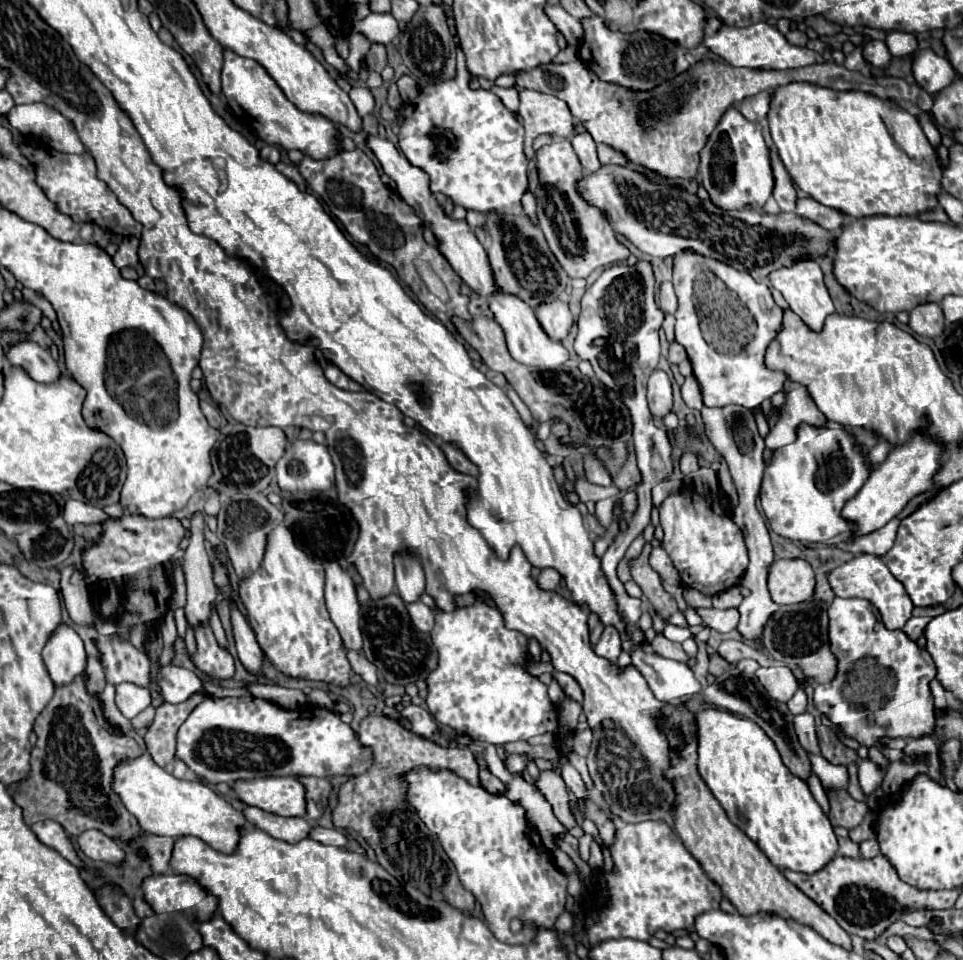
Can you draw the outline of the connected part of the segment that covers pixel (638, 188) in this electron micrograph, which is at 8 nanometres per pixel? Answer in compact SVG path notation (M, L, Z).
M602 166L598 172L588 174L580 180L582 196L598 206L610 226L626 236L638 250L646 252L648 256L676 256L678 252L700 252L700 256L708 256L714 260L720 260L736 270L750 272L754 280L768 278L772 270L776 268L790 268L800 260L800 256L808 256L808 260L818 260L824 256L836 254L836 240L838 236L834 232L828 232L826 228L820 228L818 224L812 224L812 220L804 220L802 216L796 216L796 212L766 212L766 210L732 210L724 212L718 206L714 206L710 200L700 200L694 194L688 194L684 190L678 190L670 184L652 184L646 176L622 168L622 166Z

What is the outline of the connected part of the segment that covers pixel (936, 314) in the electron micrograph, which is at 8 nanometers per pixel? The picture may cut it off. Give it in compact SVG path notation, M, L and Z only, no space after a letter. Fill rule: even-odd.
M920 304L910 312L908 326L926 338L936 338L944 330L944 314L938 304Z

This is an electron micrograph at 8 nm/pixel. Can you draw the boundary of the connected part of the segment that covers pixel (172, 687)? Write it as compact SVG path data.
M168 664L168 666L162 666L160 672L152 672L152 676L160 676L160 680L158 680L160 694L170 704L180 704L180 702L188 700L188 696L194 696L196 692L206 694L202 680L186 668Z

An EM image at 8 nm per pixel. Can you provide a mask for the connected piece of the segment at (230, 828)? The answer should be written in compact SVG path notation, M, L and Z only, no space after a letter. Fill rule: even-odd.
M144 752L140 758L126 760L114 770L114 790L122 798L124 806L132 816L136 816L138 824L154 836L196 836L204 840L208 846L216 848L218 852L236 852L236 844L240 844L240 828L244 828L248 822L244 820L244 814L236 810L232 804L228 804L220 794L216 794L208 784L202 782L186 782L178 780L160 766L152 762L152 758Z

